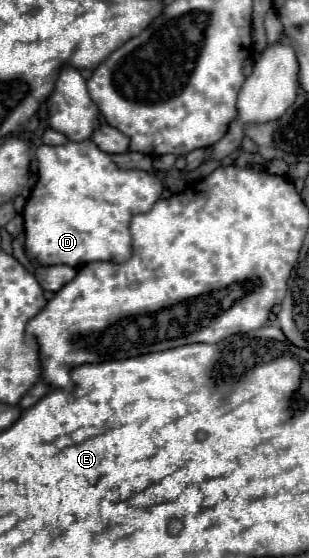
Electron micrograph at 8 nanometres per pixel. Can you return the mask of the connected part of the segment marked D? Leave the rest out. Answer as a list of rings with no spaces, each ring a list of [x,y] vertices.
[[[91,140],[67,142],[63,146],[43,144],[35,150],[35,156],[39,160],[39,180],[23,210],[25,252],[29,260],[39,266],[67,264],[71,268],[79,268],[89,262],[127,262],[131,258],[129,222],[133,214],[145,214],[151,210],[153,202],[157,202],[163,192],[163,182],[159,182],[151,172],[119,170],[111,162],[111,156],[101,152]]]

